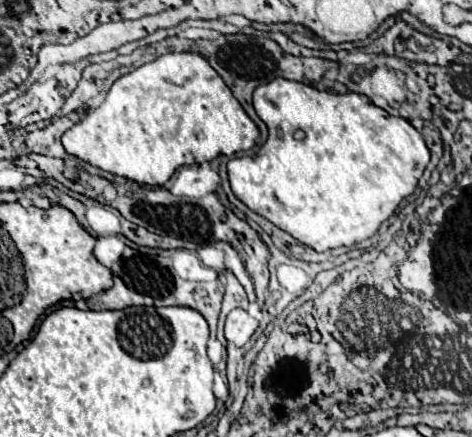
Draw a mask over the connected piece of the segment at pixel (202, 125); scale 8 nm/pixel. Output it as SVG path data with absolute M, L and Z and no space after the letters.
M165 53L111 85L107 99L61 137L69 155L103 171L161 187L183 165L251 149L259 127L199 53Z

